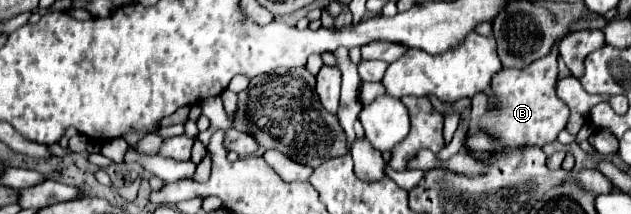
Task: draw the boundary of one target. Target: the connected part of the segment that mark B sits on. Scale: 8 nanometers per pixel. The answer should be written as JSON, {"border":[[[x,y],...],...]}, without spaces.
{"border":[[[562,37],[558,39],[554,47],[552,47],[552,51],[547,56],[532,62],[532,64],[524,67],[523,69],[503,68],[500,73],[496,73],[496,75],[494,75],[494,79],[492,79],[492,95],[496,95],[496,103],[490,103],[488,95],[474,95],[474,97],[472,97],[470,135],[474,135],[474,133],[486,133],[486,135],[492,139],[492,145],[496,145],[496,147],[522,147],[522,145],[538,145],[538,147],[542,147],[542,145],[546,145],[546,143],[552,143],[552,141],[556,141],[558,133],[560,133],[560,131],[566,127],[566,123],[568,123],[568,117],[570,117],[570,109],[568,109],[568,105],[566,105],[564,101],[560,101],[556,94],[556,83],[558,79],[558,43],[561,39]]]}

